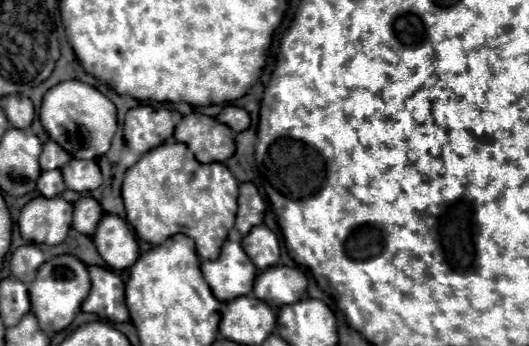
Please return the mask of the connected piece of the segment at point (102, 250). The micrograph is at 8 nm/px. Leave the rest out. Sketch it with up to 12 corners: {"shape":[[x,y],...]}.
{"shape":[[106,213],[92,239],[112,269],[138,259],[136,237],[118,215]]}

